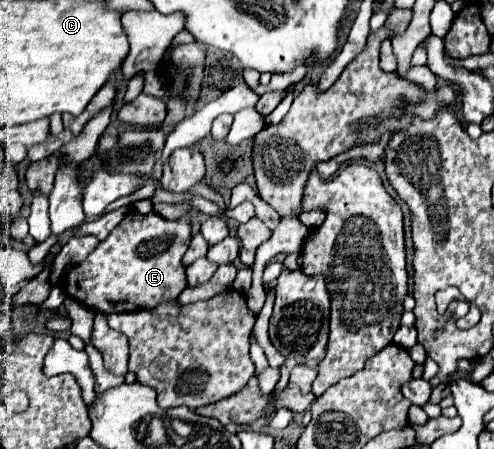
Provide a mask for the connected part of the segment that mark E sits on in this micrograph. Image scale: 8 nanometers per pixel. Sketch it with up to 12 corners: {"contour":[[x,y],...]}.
{"contour":[[133,210],[61,276],[95,312],[175,300],[187,214]]}

